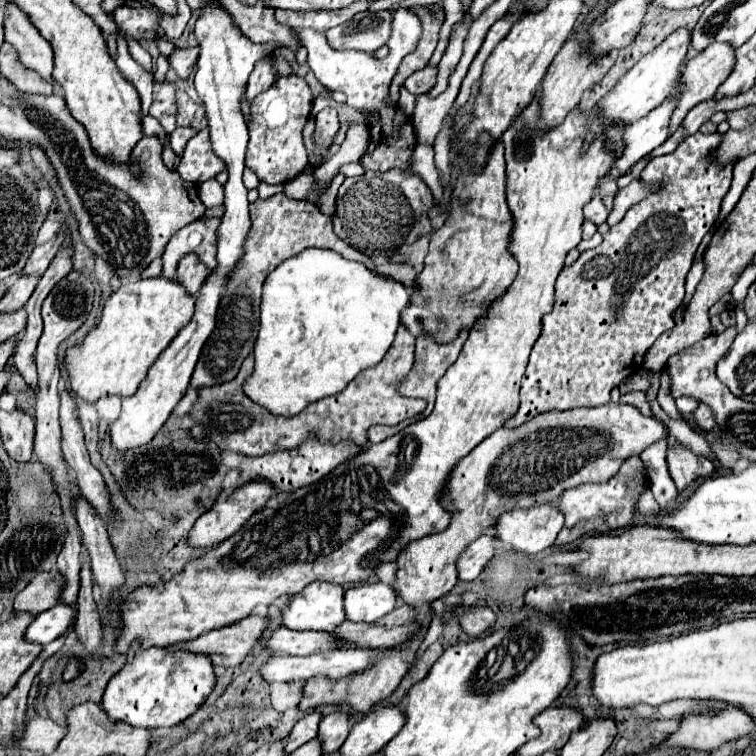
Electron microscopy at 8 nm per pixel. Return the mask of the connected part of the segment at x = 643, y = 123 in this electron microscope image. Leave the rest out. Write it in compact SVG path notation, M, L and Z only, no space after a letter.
M667 100L661 106L657 106L655 110L651 110L645 118L637 120L635 124L631 124L625 130L625 134L623 134L625 148L611 166L611 170L617 176L627 174L637 160L641 160L653 148L661 146L667 140L667 126L669 126L669 116L671 116L673 108L675 108L673 100Z

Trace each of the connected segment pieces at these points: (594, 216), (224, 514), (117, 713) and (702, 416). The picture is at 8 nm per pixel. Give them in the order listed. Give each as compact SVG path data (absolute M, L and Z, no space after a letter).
M597 192L597 194L593 194L593 198L583 206L583 212L585 212L585 218L587 218L587 220L591 220L591 222L595 222L597 226L599 226L599 224L603 224L603 222L607 220L607 216L609 216L609 212L607 212L605 204L601 202L599 192Z
M249 482L249 484L233 490L227 500L217 500L215 506L213 506L207 514L203 514L203 516L197 518L195 526L191 528L191 532L189 532L189 536L187 536L187 544L189 544L191 548L211 548L211 546L217 544L217 542L227 540L227 538L229 538L233 532L237 532L237 530L255 514L255 510L257 510L259 506L263 506L273 494L275 494L275 488L269 486L267 482Z
M137 648L133 662L127 662L125 668L115 674L101 700L101 708L111 720L119 720L139 728L161 728L175 726L189 718L213 692L215 672L207 656L191 652L169 652L157 648Z
M699 404L699 408L695 410L695 420L705 430L713 430L717 426L717 422L713 418L713 410L709 410L709 406L705 406L705 404Z

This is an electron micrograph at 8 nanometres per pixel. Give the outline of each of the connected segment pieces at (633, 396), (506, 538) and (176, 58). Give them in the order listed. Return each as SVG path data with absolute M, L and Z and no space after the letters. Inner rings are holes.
M627 392L627 394L621 396L621 402L637 406L637 410L641 410L641 414L651 416L651 408L649 408L649 402L647 402L647 398L645 398L643 392Z
M535 506L521 510L507 510L493 524L493 536L499 542L511 544L517 552L539 554L549 548L563 528L563 514L551 506Z
M199 46L195 48L183 48L183 50L175 50L171 56L169 56L169 64L177 70L177 76L179 78L189 78L195 62L197 62L197 54L199 54Z

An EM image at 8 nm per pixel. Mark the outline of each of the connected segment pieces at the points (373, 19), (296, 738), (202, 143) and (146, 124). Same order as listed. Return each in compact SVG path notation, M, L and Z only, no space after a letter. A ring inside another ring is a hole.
M361 12L355 14L343 26L335 26L325 32L329 46L335 50L363 50L367 54L375 52L383 44L387 44L391 34L391 12Z
M313 710L309 714L305 714L291 730L291 734L287 736L285 740L285 752L291 754L293 750L297 750L301 744L313 740L317 736L317 728L319 728L319 722L321 722L321 712L319 710Z
M203 128L189 140L177 172L187 182L203 184L205 180L215 178L223 170L225 162L221 162L221 158L217 158L217 154L211 152L209 130Z
M143 116L143 134L159 138L161 144L165 144L165 138L167 138L167 132L163 130L163 126L153 116Z

